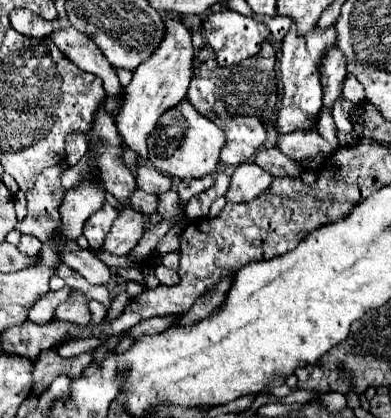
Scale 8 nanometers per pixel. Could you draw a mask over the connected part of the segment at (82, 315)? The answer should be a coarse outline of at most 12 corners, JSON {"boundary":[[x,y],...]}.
{"boundary":[[82,293],[56,309],[56,321],[88,325],[90,311]]}

